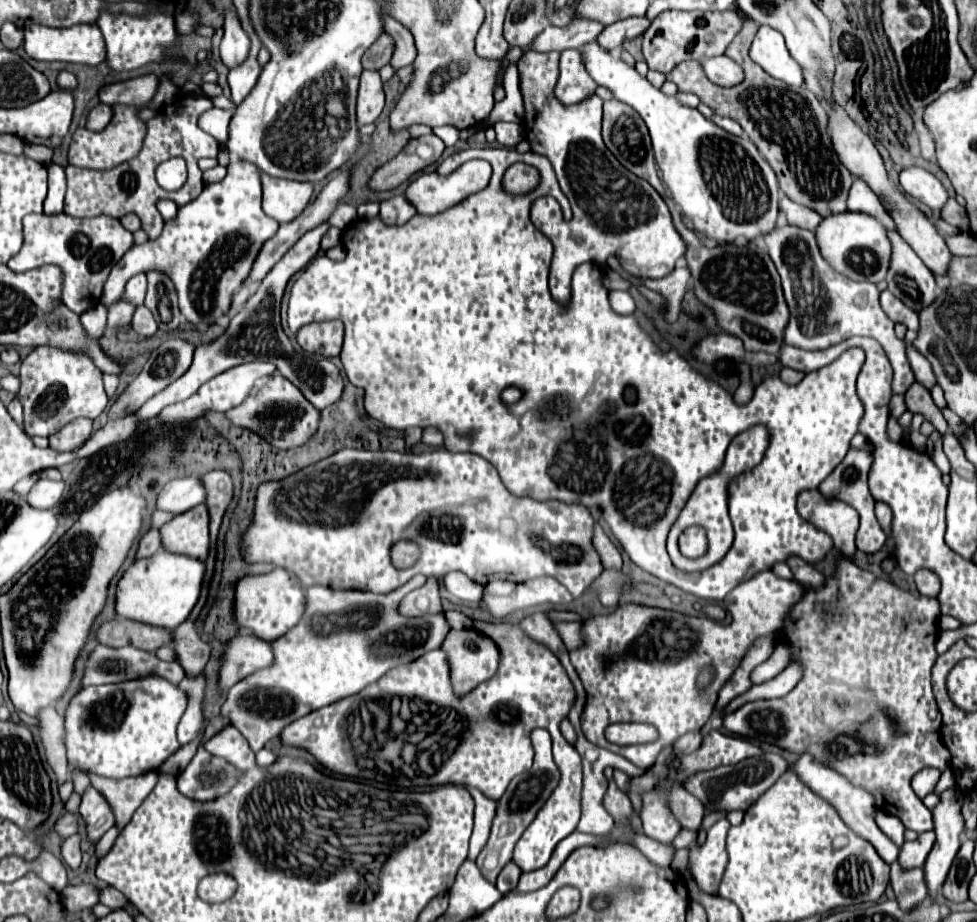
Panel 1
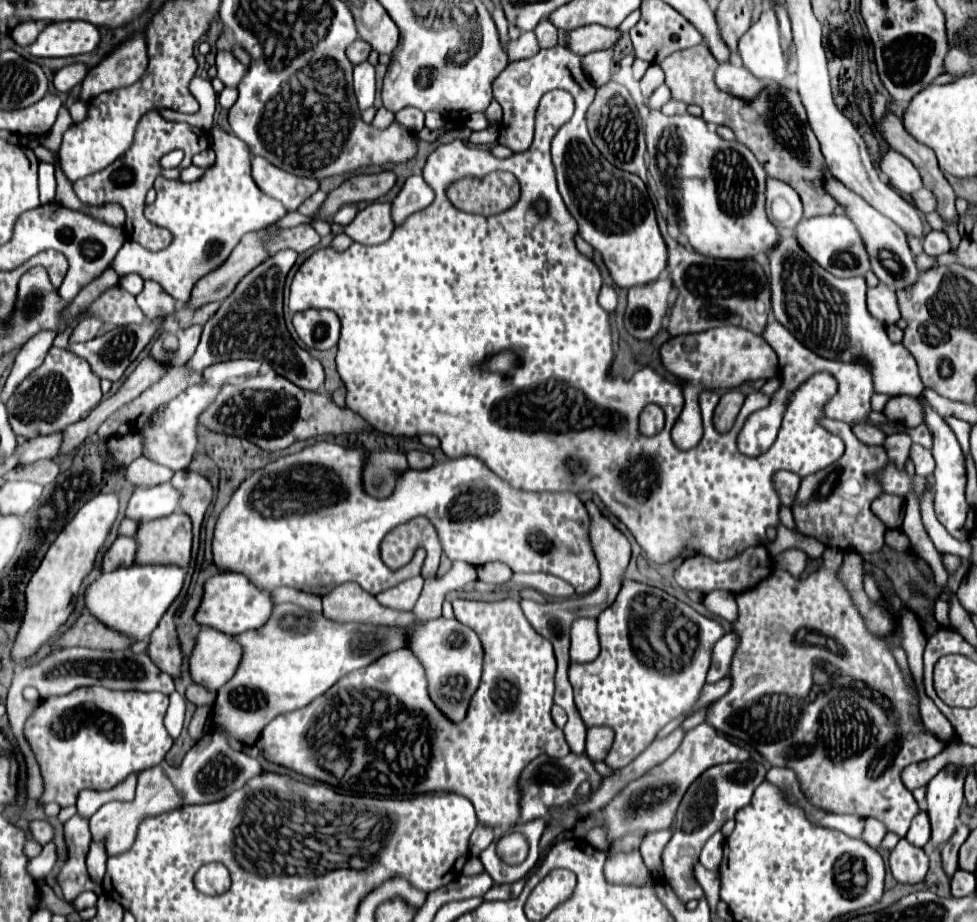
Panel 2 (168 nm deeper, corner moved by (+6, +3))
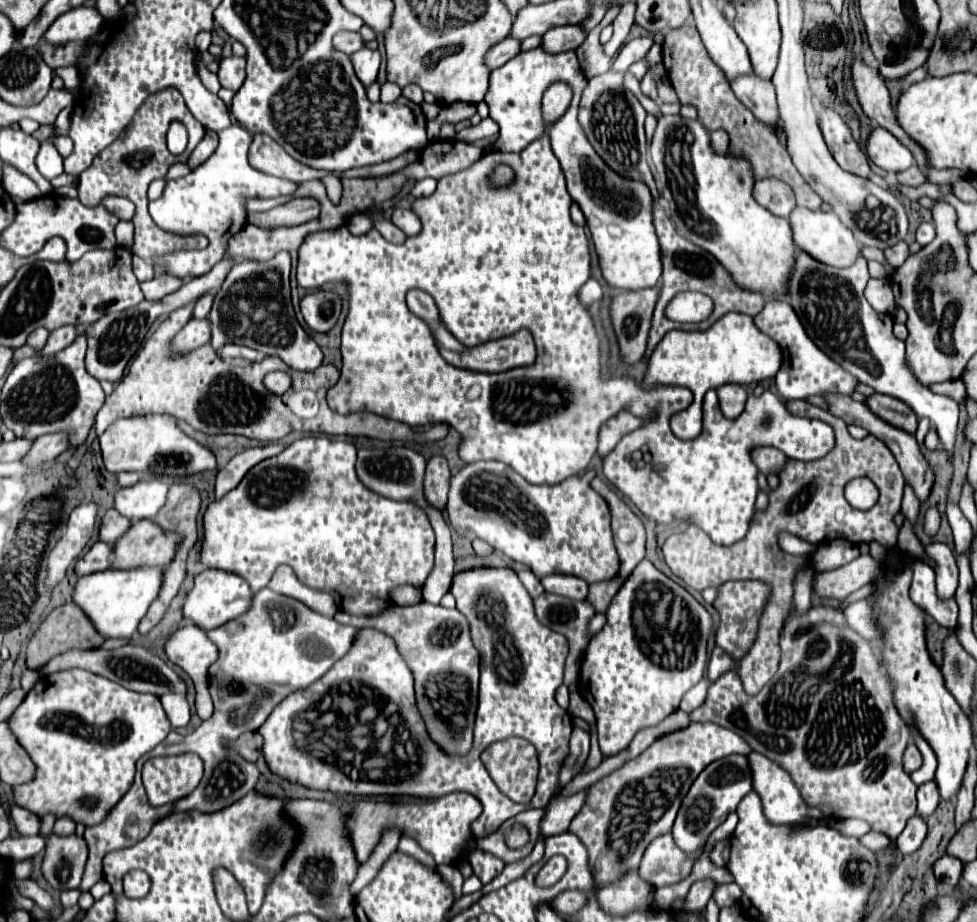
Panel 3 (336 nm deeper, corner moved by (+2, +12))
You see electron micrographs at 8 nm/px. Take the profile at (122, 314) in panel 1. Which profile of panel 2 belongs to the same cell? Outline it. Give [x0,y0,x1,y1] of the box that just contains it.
[68,319,102,343]

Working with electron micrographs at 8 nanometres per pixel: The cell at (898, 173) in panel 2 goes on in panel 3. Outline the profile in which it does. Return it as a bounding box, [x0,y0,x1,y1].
[866,126,914,172]

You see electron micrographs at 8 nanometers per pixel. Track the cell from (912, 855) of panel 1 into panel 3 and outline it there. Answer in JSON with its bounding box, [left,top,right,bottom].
[918,782,940,818]

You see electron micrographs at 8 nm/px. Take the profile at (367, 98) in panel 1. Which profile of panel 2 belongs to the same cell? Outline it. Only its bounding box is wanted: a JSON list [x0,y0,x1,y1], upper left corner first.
[354,61,376,111]

